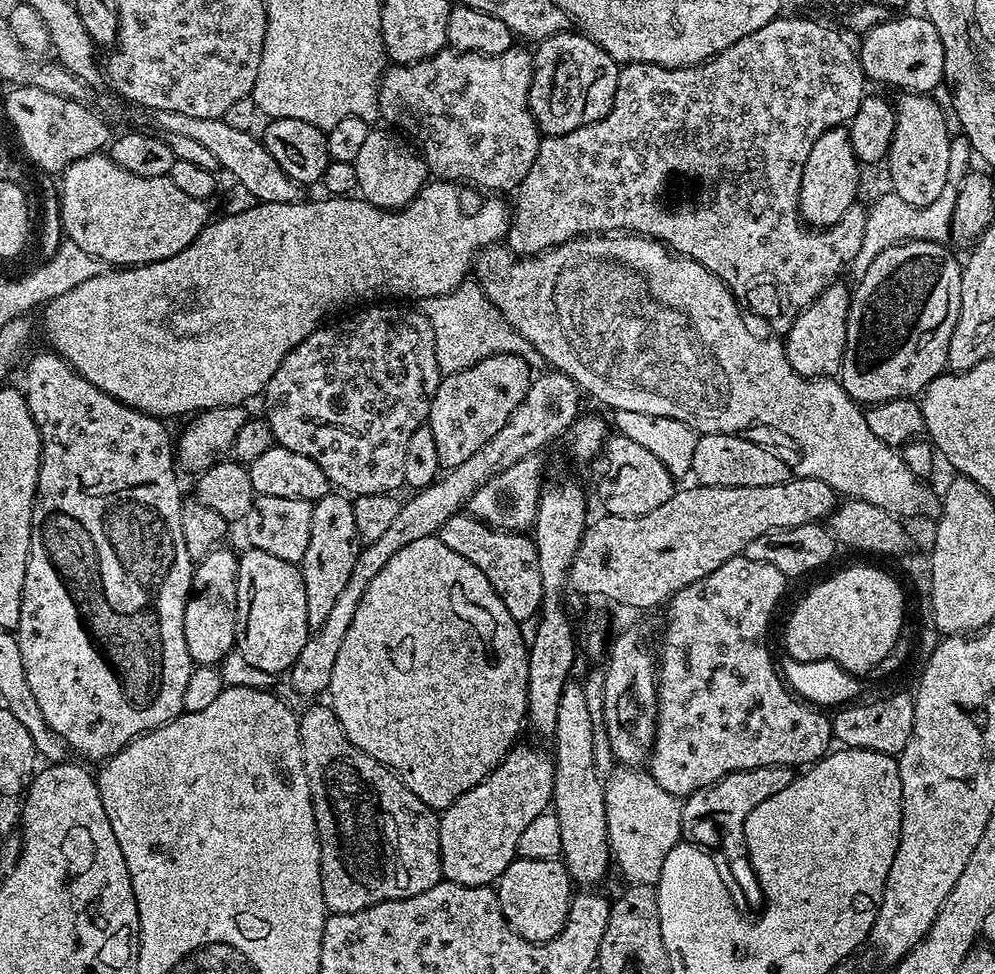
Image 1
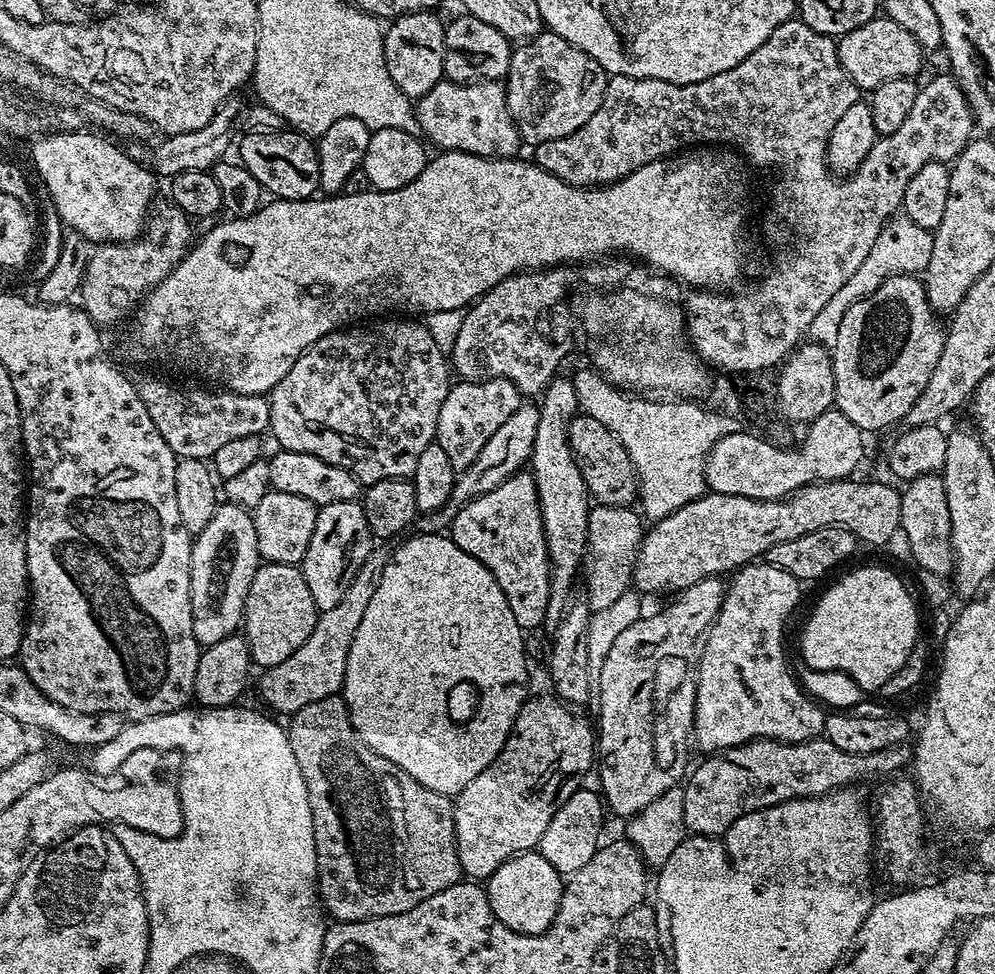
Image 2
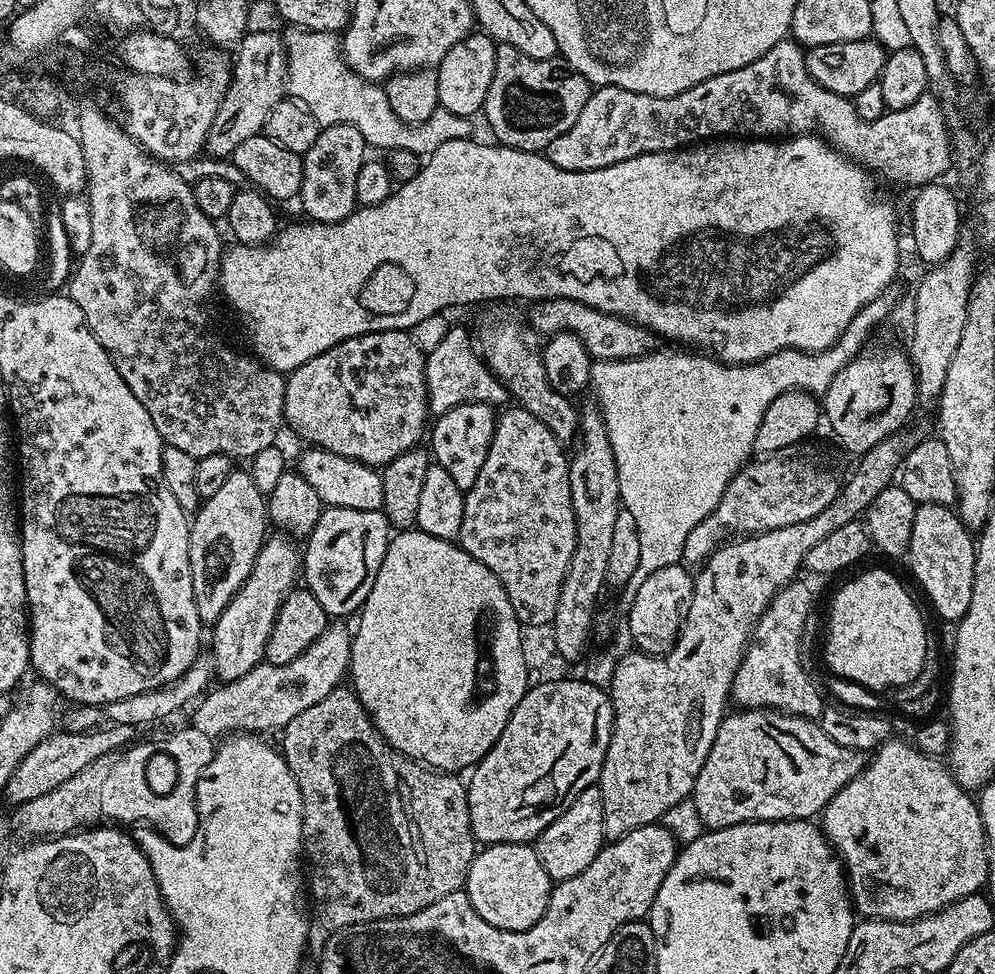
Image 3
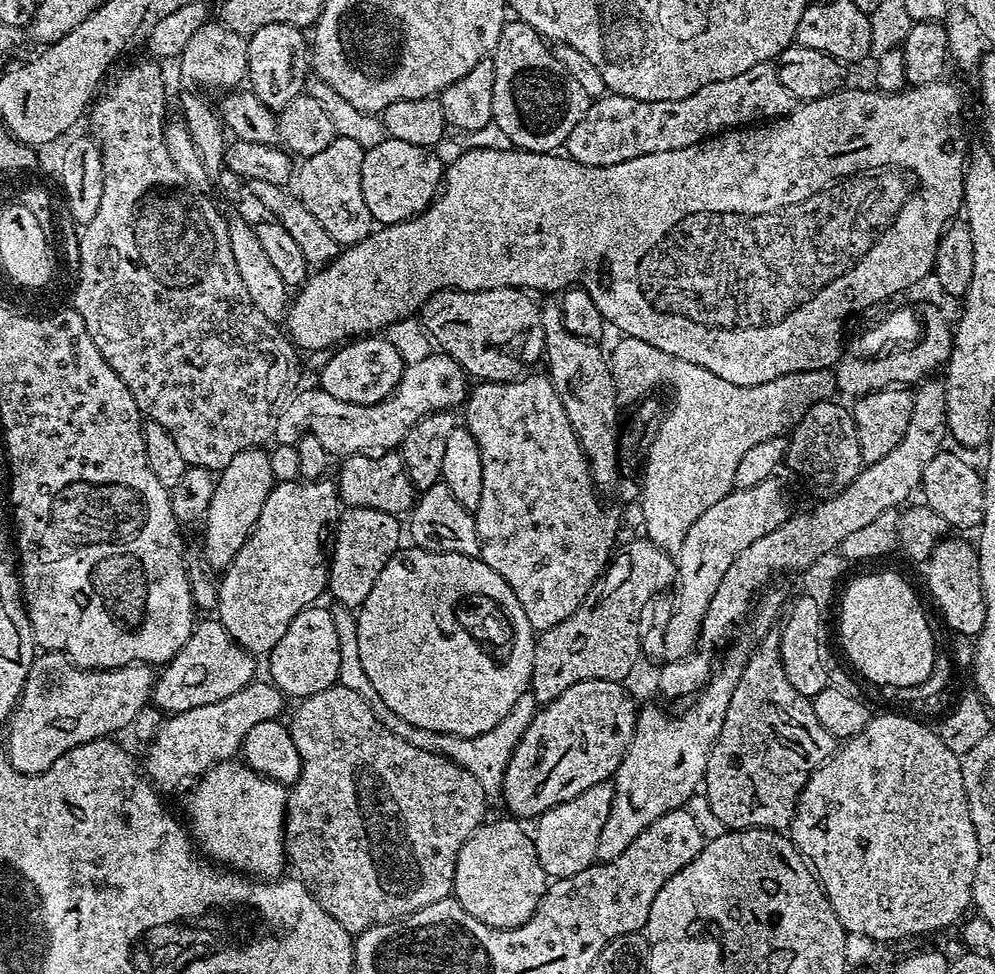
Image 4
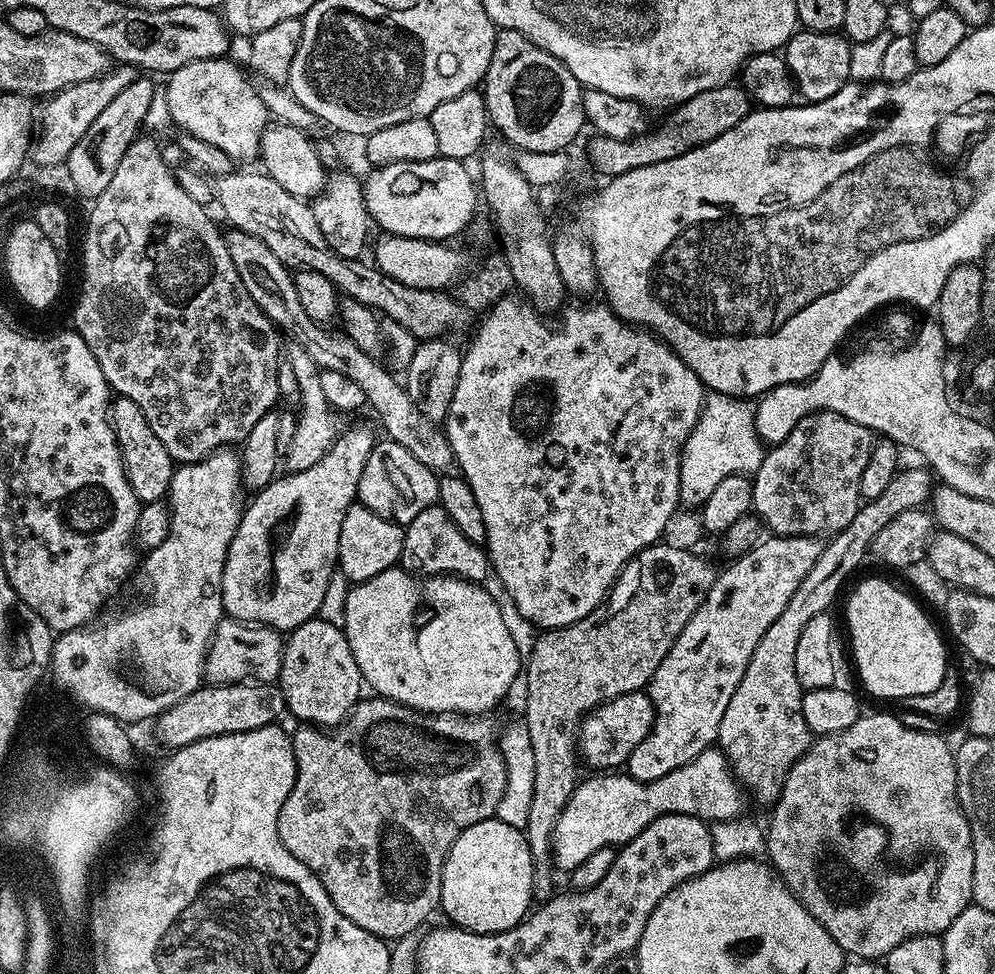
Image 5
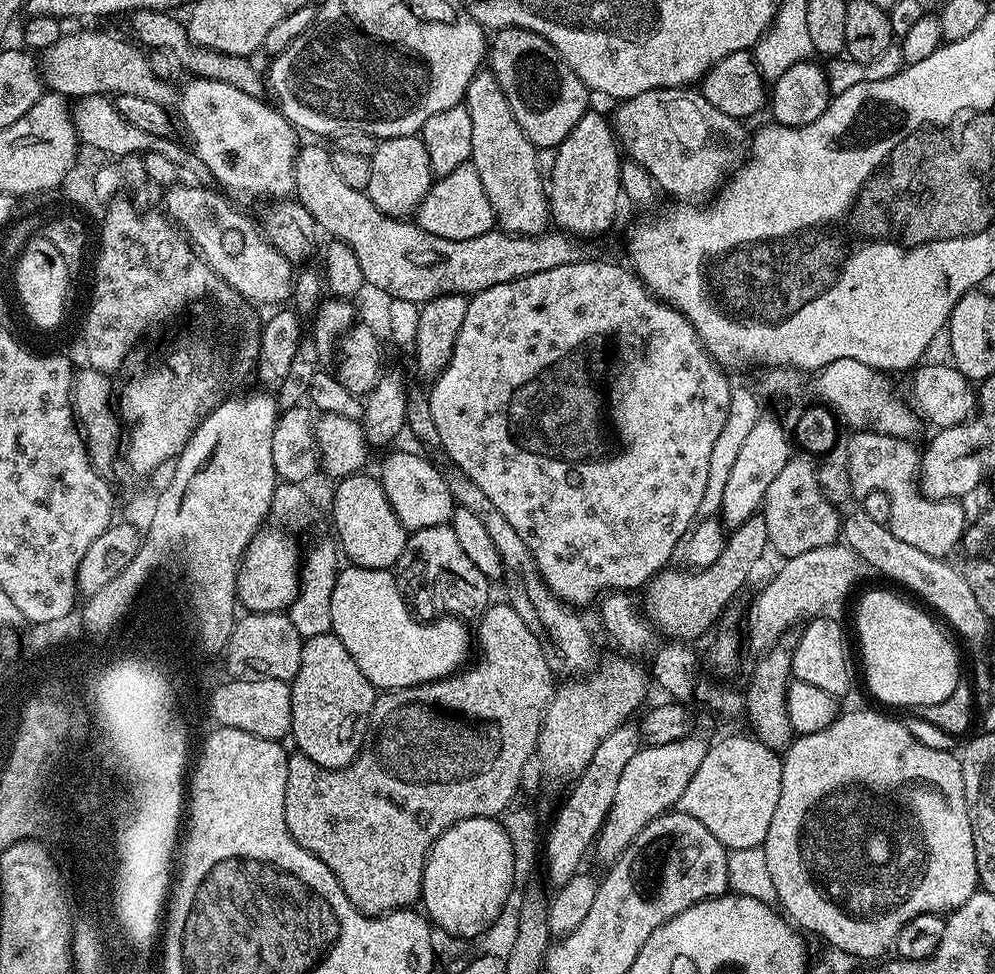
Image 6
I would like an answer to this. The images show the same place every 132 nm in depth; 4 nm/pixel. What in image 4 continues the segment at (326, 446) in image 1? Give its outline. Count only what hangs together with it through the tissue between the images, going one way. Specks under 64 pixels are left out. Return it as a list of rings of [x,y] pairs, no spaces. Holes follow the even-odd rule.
[[[365,334],[341,343],[332,354],[333,356],[320,368],[318,384],[326,394],[334,394],[334,398],[342,402],[382,402],[398,386],[406,367],[406,362],[394,350],[394,346],[378,334]]]

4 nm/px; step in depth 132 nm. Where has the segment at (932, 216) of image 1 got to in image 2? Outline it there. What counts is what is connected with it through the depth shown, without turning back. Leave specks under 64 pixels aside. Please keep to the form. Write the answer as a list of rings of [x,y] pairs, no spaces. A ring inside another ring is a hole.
[[[907,218],[889,220],[882,234],[878,234],[870,254],[866,254],[862,266],[858,266],[858,270],[854,270],[853,276],[847,280],[846,286],[842,286],[842,290],[838,290],[838,294],[834,294],[834,298],[830,298],[826,306],[822,306],[818,318],[814,318],[814,322],[808,327],[807,335],[817,344],[831,346],[838,338],[838,326],[842,326],[846,310],[850,310],[854,302],[874,294],[874,290],[878,290],[878,286],[882,286],[882,282],[886,282],[890,275],[910,276],[923,273],[930,266],[930,254],[933,250],[934,238],[929,229],[918,226],[918,222]]]

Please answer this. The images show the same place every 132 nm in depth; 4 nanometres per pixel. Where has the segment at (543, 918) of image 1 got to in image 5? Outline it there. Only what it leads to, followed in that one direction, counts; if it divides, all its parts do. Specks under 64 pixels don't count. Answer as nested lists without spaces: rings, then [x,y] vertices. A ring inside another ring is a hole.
[[[497,818],[483,820],[462,833],[448,852],[442,874],[439,911],[445,912],[455,927],[464,928],[467,932],[477,932],[483,936],[509,932],[511,928],[519,926],[533,907],[535,878],[535,862],[525,833]]]

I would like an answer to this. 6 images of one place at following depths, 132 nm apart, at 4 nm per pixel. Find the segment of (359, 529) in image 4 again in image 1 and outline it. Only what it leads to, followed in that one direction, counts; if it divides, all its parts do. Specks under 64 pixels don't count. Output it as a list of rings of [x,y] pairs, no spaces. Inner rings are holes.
[[[329,494],[315,501],[310,522],[310,546],[306,546],[302,561],[309,629],[320,628],[326,622],[334,601],[350,579],[350,570],[354,570],[357,551],[358,537],[354,526],[352,500],[344,494]]]

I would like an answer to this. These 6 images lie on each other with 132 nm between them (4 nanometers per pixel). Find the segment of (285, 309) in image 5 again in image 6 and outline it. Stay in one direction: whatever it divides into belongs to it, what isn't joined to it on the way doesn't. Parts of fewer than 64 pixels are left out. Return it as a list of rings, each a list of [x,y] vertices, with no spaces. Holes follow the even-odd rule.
[[[454,472],[454,475],[449,475],[447,481],[453,501],[459,507],[468,509],[472,514],[477,515],[485,525],[485,529],[489,531],[494,548],[502,558],[504,570],[502,585],[504,584],[506,588],[507,603],[518,611],[526,626],[539,638],[540,643],[548,648],[548,665],[553,673],[570,678],[593,671],[597,667],[600,657],[598,658],[598,650],[589,628],[573,605],[566,605],[564,601],[550,592],[537,570],[537,564],[534,562],[526,542],[519,537],[510,522],[506,521],[506,516],[498,512],[494,502],[491,502],[490,498],[474,485],[471,478],[464,473]]]

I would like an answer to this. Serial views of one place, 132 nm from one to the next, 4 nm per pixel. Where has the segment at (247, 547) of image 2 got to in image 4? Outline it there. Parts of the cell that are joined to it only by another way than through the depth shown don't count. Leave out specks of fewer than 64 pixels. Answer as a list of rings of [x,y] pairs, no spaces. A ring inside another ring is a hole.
[[[263,447],[242,450],[242,454],[237,454],[230,461],[230,466],[219,469],[214,498],[210,498],[208,512],[202,519],[205,560],[203,563],[209,569],[223,570],[232,565],[238,550],[242,550],[246,538],[250,538],[250,534],[256,529],[258,514],[262,514],[262,506],[266,506],[266,498],[271,494],[273,487],[270,458]]]

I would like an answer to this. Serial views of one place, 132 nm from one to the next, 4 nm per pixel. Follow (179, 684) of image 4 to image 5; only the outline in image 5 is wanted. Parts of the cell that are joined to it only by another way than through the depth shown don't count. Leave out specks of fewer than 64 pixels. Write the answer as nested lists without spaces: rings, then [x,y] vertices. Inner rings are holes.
[[[231,618],[220,620],[209,641],[204,660],[205,679],[211,684],[232,685],[247,682],[275,683],[280,677],[283,637],[263,625],[247,625]]]

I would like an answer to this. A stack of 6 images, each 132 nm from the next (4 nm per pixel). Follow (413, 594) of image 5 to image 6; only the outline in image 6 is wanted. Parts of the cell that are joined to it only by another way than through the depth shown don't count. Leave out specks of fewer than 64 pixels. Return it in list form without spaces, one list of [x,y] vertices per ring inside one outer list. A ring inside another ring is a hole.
[[[355,566],[341,567],[338,574],[338,582],[334,582],[334,595],[330,597],[330,622],[332,623],[332,635],[339,638],[342,646],[346,646],[346,650],[350,654],[350,658],[354,658],[354,662],[358,662],[358,670],[362,670],[362,674],[366,674],[366,678],[378,690],[391,690],[394,688],[409,688],[410,686],[418,686],[419,684],[428,684],[432,680],[441,680],[444,676],[450,676],[457,671],[465,663],[464,659],[468,656],[468,636],[470,640],[470,628],[468,632],[467,623],[461,622],[456,618],[441,618],[435,622],[421,622],[410,611],[407,600],[400,593],[400,585],[396,583],[395,575],[391,571],[383,568],[358,568]]]

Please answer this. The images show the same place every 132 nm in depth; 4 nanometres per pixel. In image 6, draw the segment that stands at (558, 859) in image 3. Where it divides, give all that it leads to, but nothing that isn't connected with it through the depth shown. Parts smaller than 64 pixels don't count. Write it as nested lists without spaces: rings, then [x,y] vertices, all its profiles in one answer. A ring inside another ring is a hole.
[[[751,735],[748,736],[724,736],[717,744],[713,743],[708,749],[706,758],[702,758],[702,766],[698,766],[698,771],[694,774],[694,778],[690,778],[686,790],[682,790],[678,805],[679,811],[684,812],[690,818],[698,818],[698,822],[702,822],[702,826],[706,826],[706,830],[710,830],[710,834],[714,834],[714,838],[718,838],[718,842],[722,842],[725,848],[729,850],[763,845],[766,830],[770,830],[770,818],[774,818],[774,809],[778,807],[778,794],[782,790],[781,757],[773,749],[767,748],[761,740],[755,739]]]

